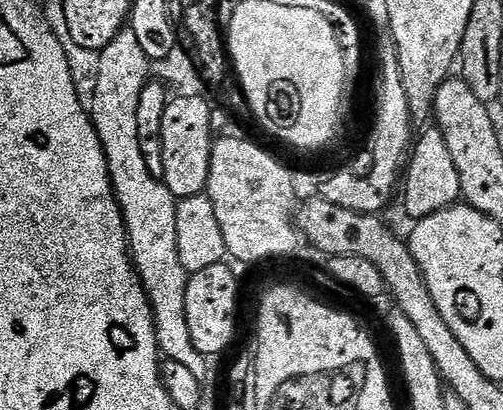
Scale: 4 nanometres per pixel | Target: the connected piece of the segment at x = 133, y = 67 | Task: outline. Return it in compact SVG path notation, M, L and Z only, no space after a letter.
M125 27L96 59L93 105L91 101L93 126L107 155L111 183L129 236L129 255L153 308L157 346L161 348L162 358L183 363L183 367L188 367L195 379L199 379L201 386L208 386L213 377L210 358L195 351L191 331L187 331L187 310L183 303L187 299L190 274L183 263L179 263L179 243L175 235L178 198L161 178L153 177L151 171L147 171L147 159L143 159L143 150L139 147L136 113L139 111L139 95L143 95L143 87L151 80L149 56L143 52L135 31Z

